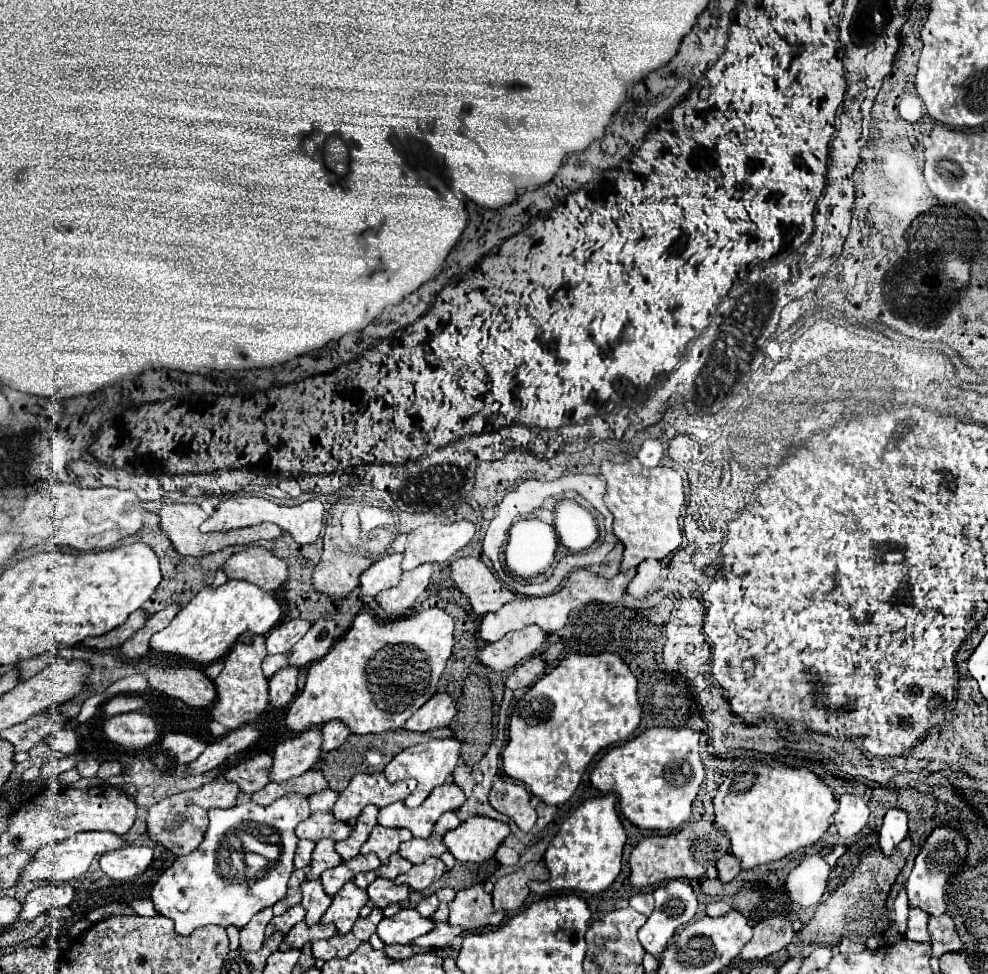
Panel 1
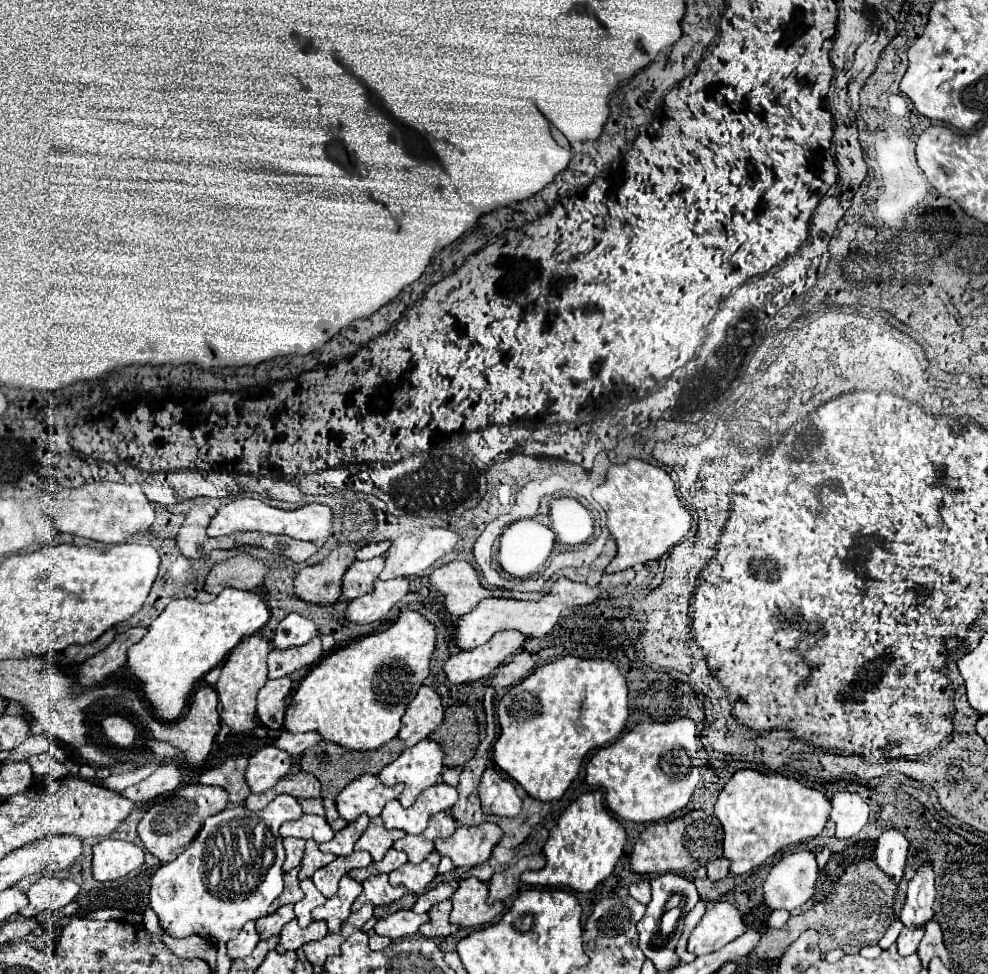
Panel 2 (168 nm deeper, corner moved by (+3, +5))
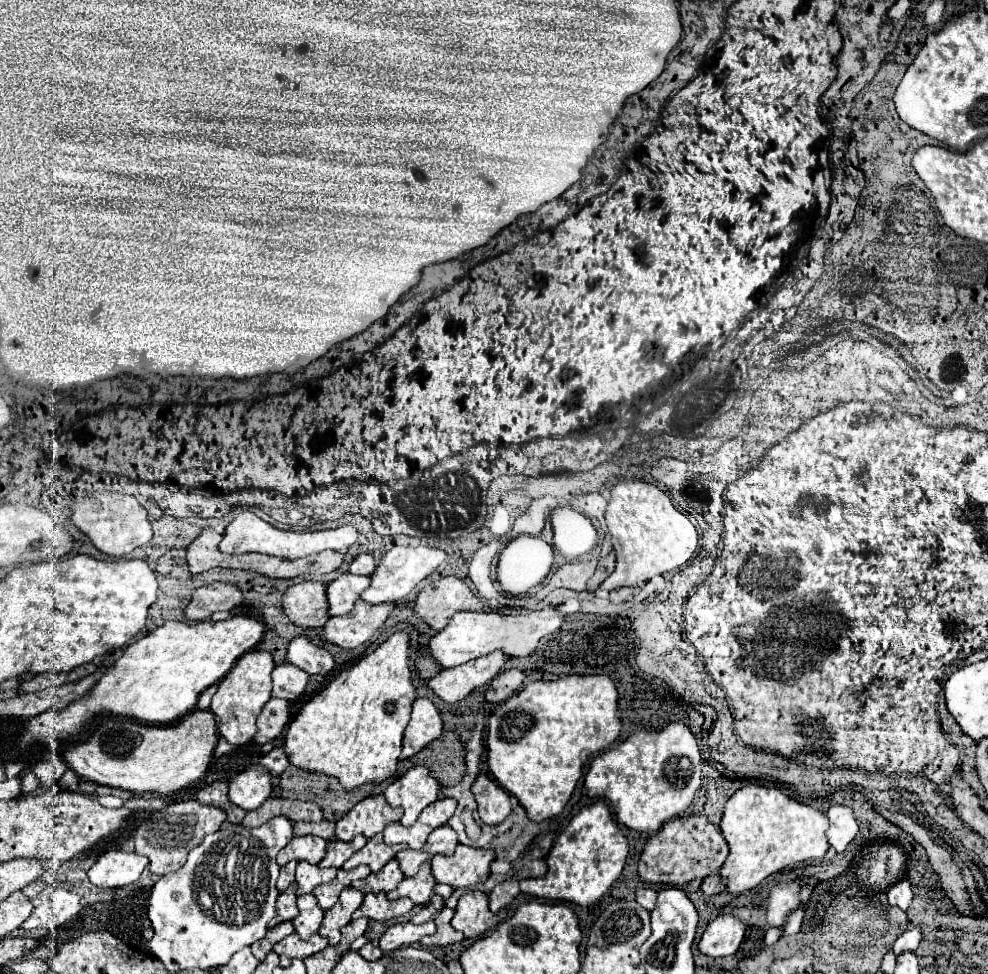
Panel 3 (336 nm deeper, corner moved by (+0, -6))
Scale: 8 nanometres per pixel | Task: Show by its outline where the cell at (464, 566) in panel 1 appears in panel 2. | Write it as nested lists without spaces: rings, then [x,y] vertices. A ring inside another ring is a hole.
[[[451,561],[429,575],[429,583],[443,595],[449,615],[461,617],[469,613],[481,599],[493,597],[491,589],[481,587],[477,571],[467,561]]]

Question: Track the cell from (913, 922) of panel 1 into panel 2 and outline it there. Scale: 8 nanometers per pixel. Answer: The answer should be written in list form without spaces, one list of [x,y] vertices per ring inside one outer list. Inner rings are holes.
[[[905,927],[905,929],[899,933],[899,937],[897,937],[897,951],[899,951],[903,957],[915,953],[917,947],[919,947],[921,937],[923,937],[923,929],[921,929],[921,927],[919,927],[919,929],[907,929],[907,927]]]

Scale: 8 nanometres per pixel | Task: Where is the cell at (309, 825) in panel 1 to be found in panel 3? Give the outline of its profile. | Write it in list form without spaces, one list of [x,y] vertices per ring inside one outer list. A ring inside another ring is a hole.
[[[294,836],[286,848],[278,852],[278,864],[284,866],[292,858],[296,860],[308,860],[310,864],[318,864],[326,856],[328,840],[318,836]]]

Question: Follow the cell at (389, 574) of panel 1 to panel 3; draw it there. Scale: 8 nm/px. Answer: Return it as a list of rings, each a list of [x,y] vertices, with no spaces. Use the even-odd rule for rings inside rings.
[[[346,572],[334,582],[330,582],[326,590],[328,604],[330,604],[330,616],[352,612],[360,594],[370,586],[370,580],[372,580],[370,576],[354,576]]]

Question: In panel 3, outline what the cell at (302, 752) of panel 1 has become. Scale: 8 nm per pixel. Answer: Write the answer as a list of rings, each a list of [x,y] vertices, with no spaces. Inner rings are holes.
[[[254,764],[248,770],[240,772],[232,782],[230,782],[230,800],[244,808],[244,810],[254,810],[262,806],[262,802],[272,794],[272,774],[262,766]]]

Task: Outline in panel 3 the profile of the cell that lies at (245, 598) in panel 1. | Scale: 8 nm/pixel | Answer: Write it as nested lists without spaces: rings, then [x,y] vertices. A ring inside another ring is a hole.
[[[234,614],[220,622],[170,620],[142,640],[132,642],[122,658],[108,668],[98,682],[98,688],[94,688],[86,700],[78,700],[78,704],[72,704],[66,712],[44,712],[32,718],[19,738],[18,746],[27,748],[41,743],[45,748],[56,748],[56,742],[80,734],[84,724],[100,712],[138,718],[158,726],[176,724],[196,708],[200,694],[208,686],[220,682],[242,654],[256,648],[264,632],[264,624],[246,614]]]

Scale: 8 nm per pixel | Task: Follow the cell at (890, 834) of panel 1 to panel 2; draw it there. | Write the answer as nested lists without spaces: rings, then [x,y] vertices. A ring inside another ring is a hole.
[[[889,829],[877,839],[875,861],[877,861],[879,869],[883,873],[887,873],[895,883],[899,883],[903,877],[907,849],[909,849],[909,843],[903,837],[903,833],[899,833],[897,829]]]

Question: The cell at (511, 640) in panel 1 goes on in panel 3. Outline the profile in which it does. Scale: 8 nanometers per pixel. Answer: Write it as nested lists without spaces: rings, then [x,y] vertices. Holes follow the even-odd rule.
[[[492,652],[488,656],[474,658],[462,666],[448,668],[438,672],[434,678],[428,680],[428,686],[448,704],[456,704],[464,700],[476,688],[486,686],[492,682],[502,666],[506,664],[508,656],[504,652]]]

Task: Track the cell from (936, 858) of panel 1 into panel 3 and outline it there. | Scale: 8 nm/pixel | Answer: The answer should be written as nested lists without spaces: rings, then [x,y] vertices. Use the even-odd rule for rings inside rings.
[[[914,926],[898,936],[898,940],[894,942],[894,952],[900,954],[902,950],[916,950],[920,942],[922,942],[922,930],[918,926]]]

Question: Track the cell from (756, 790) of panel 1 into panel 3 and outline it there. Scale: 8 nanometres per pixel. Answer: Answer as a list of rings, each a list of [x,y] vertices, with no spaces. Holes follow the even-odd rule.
[[[748,784],[728,798],[720,830],[730,846],[720,874],[728,880],[728,892],[732,894],[756,888],[766,876],[778,870],[822,860],[828,852],[828,816],[812,806],[796,802],[778,788],[760,784]]]

